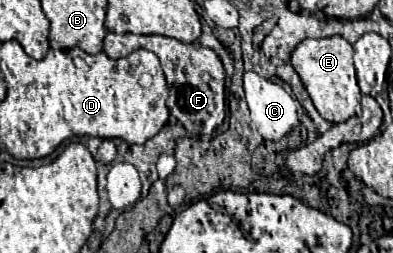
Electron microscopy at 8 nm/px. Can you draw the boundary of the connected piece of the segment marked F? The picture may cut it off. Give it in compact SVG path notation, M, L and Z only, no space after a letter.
M109 32L105 36L103 52L109 58L121 58L131 54L137 48L145 48L153 52L167 78L169 112L185 126L185 130L193 136L211 134L225 120L225 70L219 56L201 44L183 44L175 38L167 36L137 36L137 34L115 34Z

